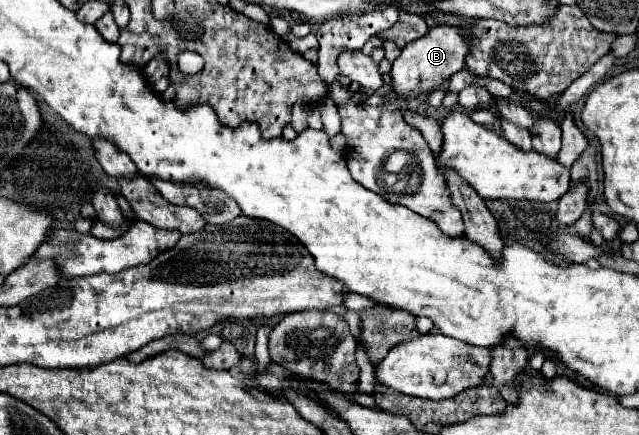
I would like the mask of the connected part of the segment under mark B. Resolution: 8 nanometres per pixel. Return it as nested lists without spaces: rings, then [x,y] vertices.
[[[452,25],[432,27],[430,33],[424,35],[422,39],[408,43],[406,49],[402,49],[400,57],[392,63],[390,77],[392,77],[394,95],[410,101],[410,99],[416,99],[418,95],[434,91],[464,67],[466,53],[468,53],[468,41],[462,37],[458,27],[452,27]]]

